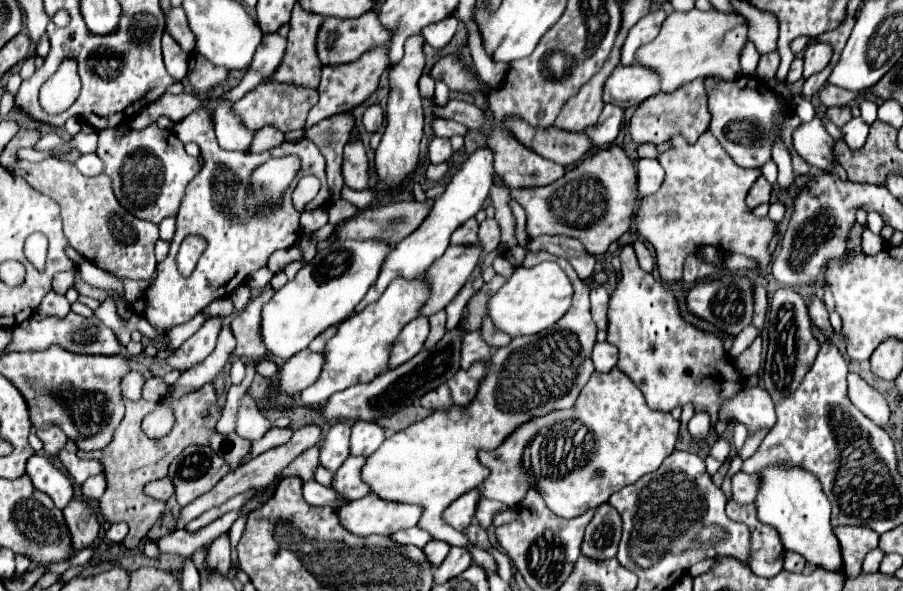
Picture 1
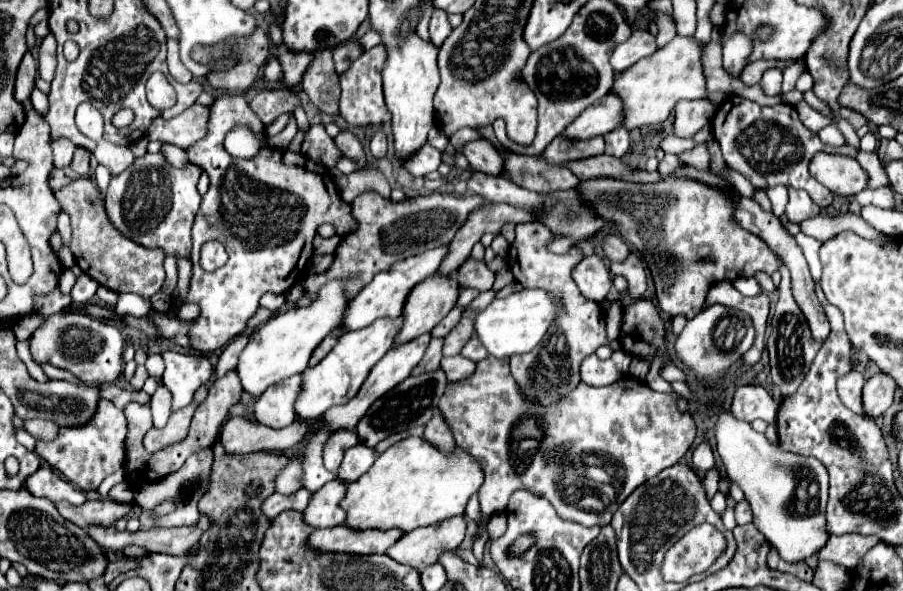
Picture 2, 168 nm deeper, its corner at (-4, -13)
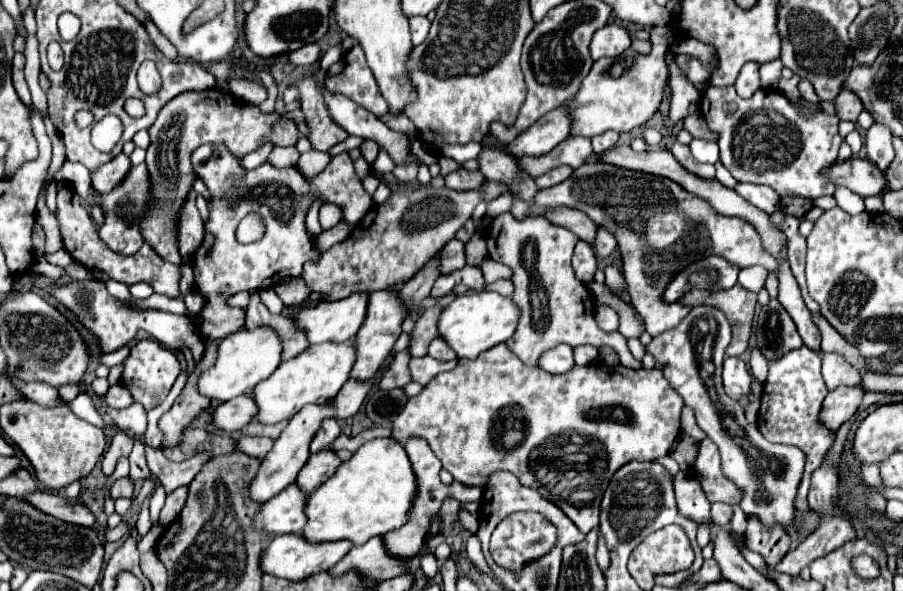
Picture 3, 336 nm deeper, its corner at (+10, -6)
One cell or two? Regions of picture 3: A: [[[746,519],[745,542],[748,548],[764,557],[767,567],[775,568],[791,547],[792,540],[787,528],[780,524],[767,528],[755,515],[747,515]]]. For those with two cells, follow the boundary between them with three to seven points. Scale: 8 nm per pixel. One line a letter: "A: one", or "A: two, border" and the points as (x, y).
A: one

